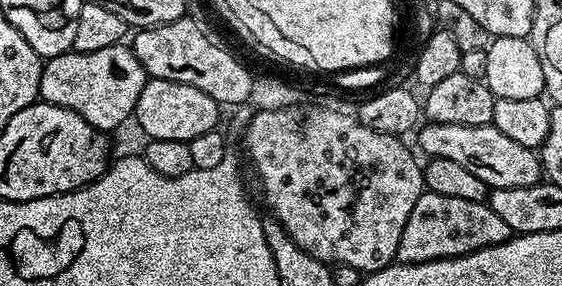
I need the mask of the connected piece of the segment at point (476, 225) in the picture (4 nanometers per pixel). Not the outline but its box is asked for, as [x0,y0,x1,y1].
[396,190,513,264]

